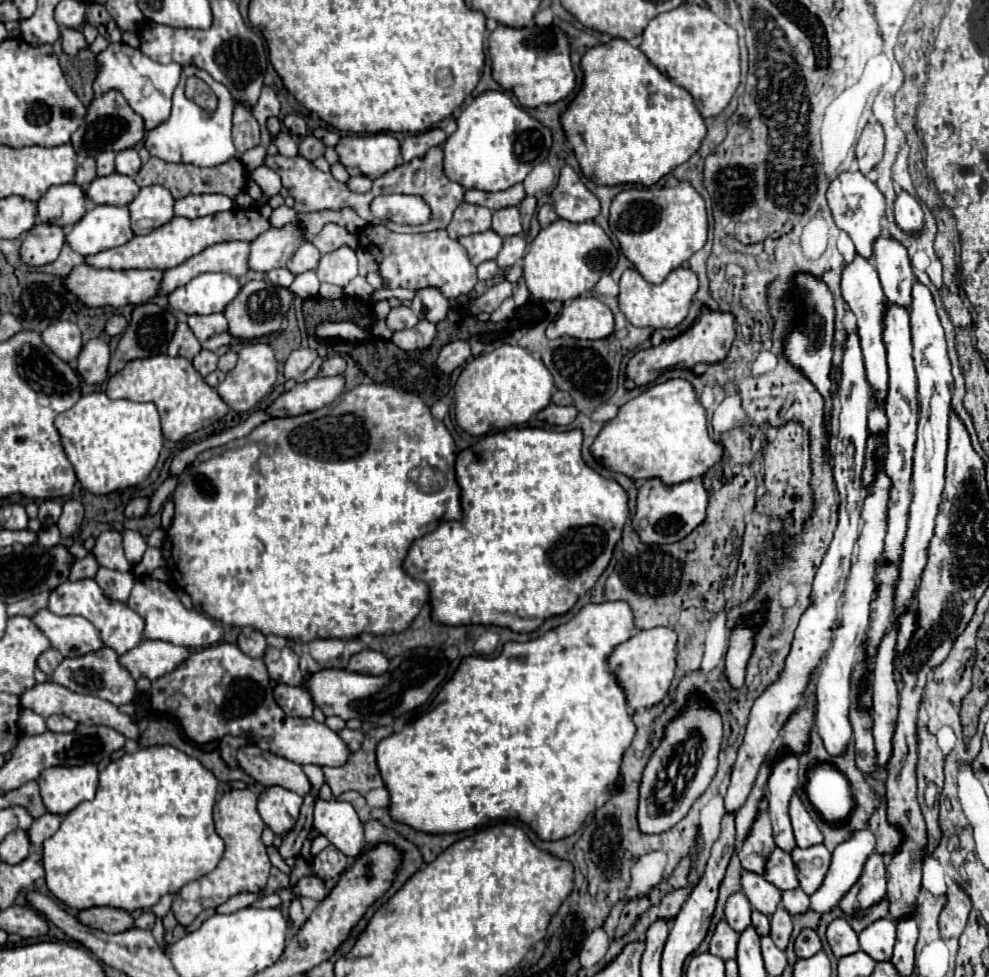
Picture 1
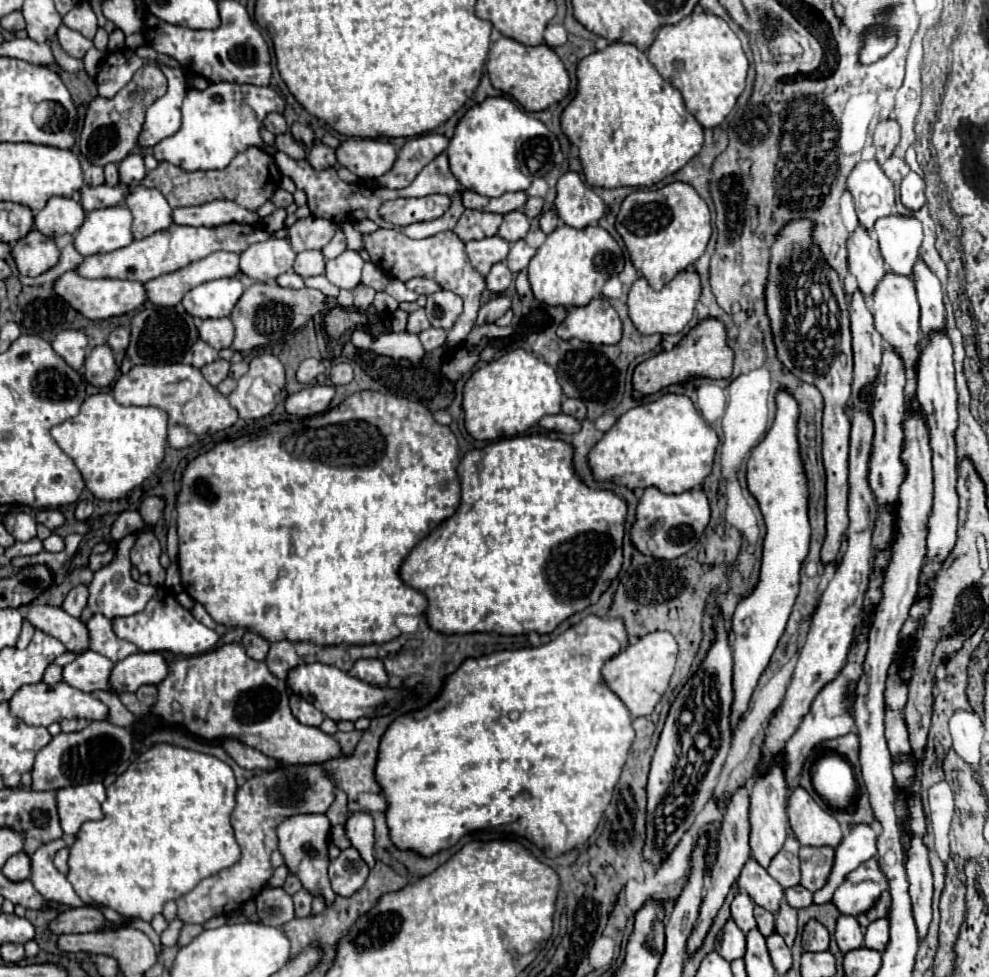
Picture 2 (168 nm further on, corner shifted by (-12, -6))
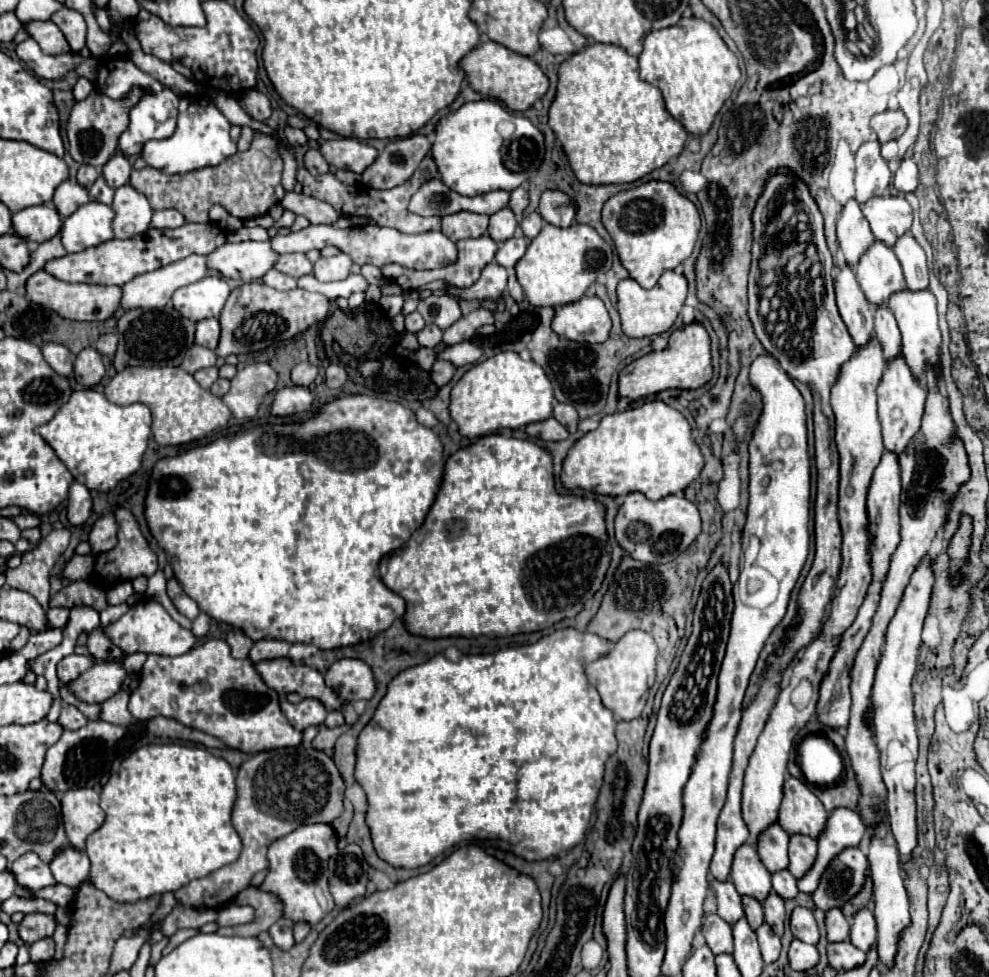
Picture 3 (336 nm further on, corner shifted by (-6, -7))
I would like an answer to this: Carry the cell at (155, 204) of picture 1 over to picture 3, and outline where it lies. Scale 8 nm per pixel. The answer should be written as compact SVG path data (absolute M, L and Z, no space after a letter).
M130 185L116 189L112 209L116 213L112 221L116 239L130 239L134 235L144 233L150 227L150 221L154 215L146 195L142 195Z

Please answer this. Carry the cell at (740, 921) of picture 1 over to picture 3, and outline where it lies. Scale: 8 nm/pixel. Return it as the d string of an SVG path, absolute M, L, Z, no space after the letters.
M714 881L716 889L716 901L718 901L718 915L734 925L740 917L744 917L744 907L742 907L742 897L734 889L732 881Z

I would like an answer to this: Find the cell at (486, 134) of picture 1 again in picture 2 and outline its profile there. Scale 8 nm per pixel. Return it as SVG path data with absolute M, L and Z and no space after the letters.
M504 96L486 98L482 104L468 108L446 148L450 172L460 186L488 198L526 190L534 178L550 172L558 152L556 136L540 120L524 114L514 100Z

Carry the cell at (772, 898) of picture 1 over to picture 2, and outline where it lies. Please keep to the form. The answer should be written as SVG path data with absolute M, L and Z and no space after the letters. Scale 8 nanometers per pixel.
M754 858L744 864L738 878L738 888L740 892L746 892L758 906L770 910L772 914L778 912L780 902L784 900L784 888L766 872L766 868L758 866Z

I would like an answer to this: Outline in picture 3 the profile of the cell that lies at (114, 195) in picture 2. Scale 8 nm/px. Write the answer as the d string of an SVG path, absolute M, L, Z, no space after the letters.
M64 181L54 195L54 205L62 217L72 215L80 205L90 201L90 193L86 187L80 187L76 181Z

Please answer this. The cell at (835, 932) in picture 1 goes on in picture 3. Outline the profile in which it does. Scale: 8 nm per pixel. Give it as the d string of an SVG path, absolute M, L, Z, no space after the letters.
M832 909L826 913L826 931L830 943L840 943L850 939L850 925L840 909Z

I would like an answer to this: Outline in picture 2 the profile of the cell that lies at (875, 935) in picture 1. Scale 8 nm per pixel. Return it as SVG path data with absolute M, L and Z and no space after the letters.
M878 918L878 920L870 922L870 926L866 928L864 946L872 948L872 950L878 950L878 952L884 952L886 944L888 944L888 920Z

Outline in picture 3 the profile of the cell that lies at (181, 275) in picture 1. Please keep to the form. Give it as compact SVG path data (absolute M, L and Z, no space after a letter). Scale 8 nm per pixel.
M190 255L186 259L180 259L180 263L170 263L168 267L160 267L156 271L150 271L148 275L138 275L136 279L124 283L122 307L160 309L172 299L176 289L196 283L206 275L208 275L206 257Z

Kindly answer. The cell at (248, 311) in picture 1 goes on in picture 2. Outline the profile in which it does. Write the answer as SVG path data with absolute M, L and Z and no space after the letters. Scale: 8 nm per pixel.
M256 282L250 288L246 288L246 292L236 302L236 306L230 314L230 320L234 322L234 332L236 332L230 348L238 350L238 352L248 352L256 346L266 346L274 340L280 340L286 334L298 330L314 314L322 312L324 308L326 308L326 294L322 294L320 290L312 290L312 288L290 290L290 288L282 288L278 284Z

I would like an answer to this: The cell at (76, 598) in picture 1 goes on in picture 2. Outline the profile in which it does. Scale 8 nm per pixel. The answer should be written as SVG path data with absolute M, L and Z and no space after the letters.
M96 614L88 620L88 630L90 630L90 650L104 654L112 662L120 662L122 658L138 652L138 648L122 638L118 638L112 632L110 620L104 618L102 614Z

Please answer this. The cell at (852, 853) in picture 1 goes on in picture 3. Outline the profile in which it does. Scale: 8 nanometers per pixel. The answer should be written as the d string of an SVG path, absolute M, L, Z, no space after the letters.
M844 807L832 811L826 829L818 839L818 859L812 871L808 871L808 875L804 875L804 879L798 881L798 889L802 893L812 895L832 859L848 847L858 847L864 835L866 835L866 825L858 813Z

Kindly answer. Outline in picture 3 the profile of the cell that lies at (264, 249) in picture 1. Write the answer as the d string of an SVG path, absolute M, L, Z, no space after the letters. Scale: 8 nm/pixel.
M242 241L224 243L208 255L208 269L220 271L228 279L238 281L258 281L262 279L278 261L278 253L272 249L270 241Z

